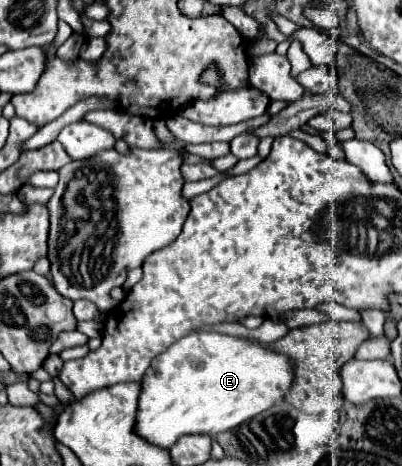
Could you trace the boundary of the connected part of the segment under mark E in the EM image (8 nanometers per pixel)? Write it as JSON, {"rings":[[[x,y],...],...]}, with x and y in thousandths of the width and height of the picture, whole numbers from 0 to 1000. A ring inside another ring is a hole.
{"rings":[[[470,715],[415,753],[405,753],[356,805],[356,843],[346,848],[341,929],[381,955],[420,964],[445,938],[480,929],[515,929],[535,938],[550,925],[580,921],[604,903],[674,878],[689,861],[704,861],[734,813],[734,788],[724,770],[649,736],[624,736],[604,723],[575,723],[550,715]]]}

